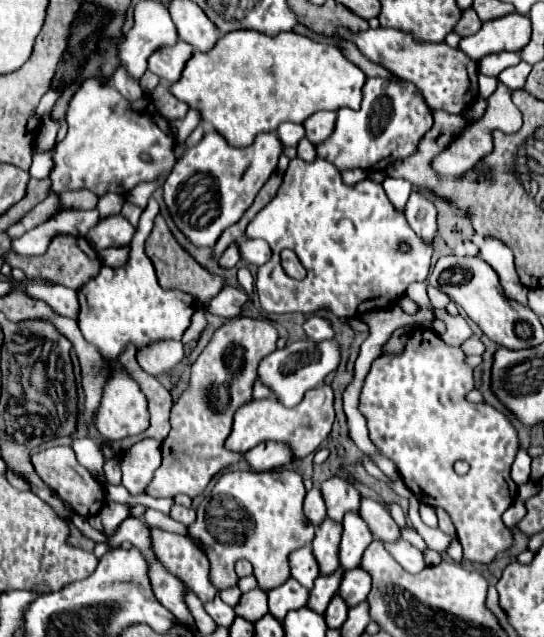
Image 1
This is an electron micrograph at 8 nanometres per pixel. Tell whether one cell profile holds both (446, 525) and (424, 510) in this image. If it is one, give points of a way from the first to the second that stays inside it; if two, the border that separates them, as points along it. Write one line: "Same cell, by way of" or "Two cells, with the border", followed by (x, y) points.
Two cells, with the border (434, 507), (438, 518), (438, 527)

